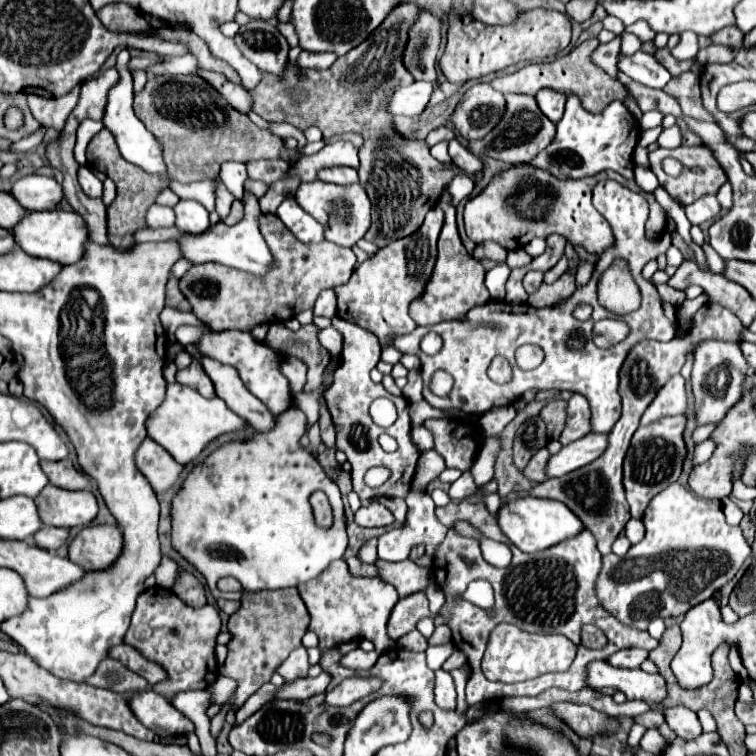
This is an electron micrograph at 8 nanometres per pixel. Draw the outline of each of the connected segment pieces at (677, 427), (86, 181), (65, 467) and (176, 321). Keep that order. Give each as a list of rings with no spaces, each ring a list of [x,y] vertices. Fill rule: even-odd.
[[[670,416],[670,418],[660,418],[648,426],[640,426],[634,432],[628,448],[628,458],[624,462],[624,478],[622,478],[632,518],[642,518],[648,502],[666,486],[678,480],[686,456],[686,446],[682,440],[684,424],[686,424],[684,416]]]
[[[80,166],[78,182],[88,196],[98,196],[98,198],[102,196],[102,182],[96,178],[96,174],[88,166]]]
[[[68,458],[66,460],[58,460],[58,462],[42,460],[40,468],[48,476],[50,484],[56,484],[58,488],[64,488],[64,490],[86,490],[88,484],[90,484],[88,476],[78,472]]]
[[[164,308],[160,314],[164,328],[178,328],[180,324],[200,324],[192,312],[178,312],[172,308]]]

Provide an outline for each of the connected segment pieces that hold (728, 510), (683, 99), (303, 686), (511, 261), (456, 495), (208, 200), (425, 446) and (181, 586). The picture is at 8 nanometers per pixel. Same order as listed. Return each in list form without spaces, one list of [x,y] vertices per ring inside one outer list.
[[[727,496],[726,498],[723,498],[722,500],[722,509],[724,504],[724,514],[726,517],[726,521],[730,525],[739,525],[742,518],[743,518],[743,512],[737,508],[736,504]]]
[[[684,72],[680,76],[674,76],[662,90],[678,100],[678,104],[686,116],[714,122],[714,118],[702,106],[700,88],[698,88],[698,74]]]
[[[322,672],[320,676],[316,678],[304,678],[300,682],[292,682],[292,684],[282,684],[276,694],[274,694],[274,700],[306,700],[314,694],[320,694],[320,692],[326,692],[326,686],[330,682],[330,676],[326,672]]]
[[[524,248],[510,250],[510,252],[508,252],[508,260],[506,260],[506,264],[512,266],[512,268],[524,268],[524,266],[528,266],[530,262],[532,262],[532,256],[530,256]]]
[[[468,470],[450,486],[448,494],[450,494],[452,500],[464,500],[464,498],[472,498],[478,490],[480,490],[480,486],[474,484],[474,478],[472,478],[472,474]]]
[[[204,180],[204,182],[192,182],[192,184],[178,184],[172,182],[172,190],[178,194],[178,198],[188,198],[200,202],[208,212],[214,210],[214,188],[218,180]]]
[[[424,426],[412,428],[412,440],[414,440],[414,446],[418,446],[420,452],[428,452],[432,448],[432,434],[428,434],[428,430]]]
[[[180,572],[180,580],[174,584],[172,592],[192,608],[200,608],[206,604],[204,586],[188,572]]]

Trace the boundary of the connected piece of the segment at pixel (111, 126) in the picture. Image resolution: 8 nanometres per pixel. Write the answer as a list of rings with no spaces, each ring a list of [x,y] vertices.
[[[122,50],[122,52],[118,54],[116,68],[118,68],[120,78],[118,78],[116,86],[112,86],[112,88],[108,90],[108,98],[106,98],[106,106],[104,106],[102,124],[104,124],[104,128],[108,128],[108,130],[114,134],[116,144],[118,144],[118,150],[120,150],[120,154],[122,154],[128,162],[132,162],[132,164],[144,168],[144,170],[150,172],[150,174],[164,174],[166,166],[164,166],[164,160],[162,160],[160,144],[158,144],[156,138],[146,130],[146,126],[136,118],[136,114],[134,114],[134,110],[132,110],[134,90],[132,90],[132,76],[130,76],[130,72],[128,72],[128,50]]]

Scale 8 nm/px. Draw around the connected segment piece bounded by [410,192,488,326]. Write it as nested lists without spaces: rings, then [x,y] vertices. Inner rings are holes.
[[[444,192],[438,206],[446,212],[444,228],[438,238],[438,260],[432,270],[430,280],[426,282],[424,292],[410,304],[410,318],[416,326],[432,326],[438,322],[451,320],[465,320],[466,314],[472,306],[484,304],[488,300],[488,290],[484,286],[484,268],[476,262],[464,248],[458,238],[456,228],[456,210],[450,206],[450,196]]]

